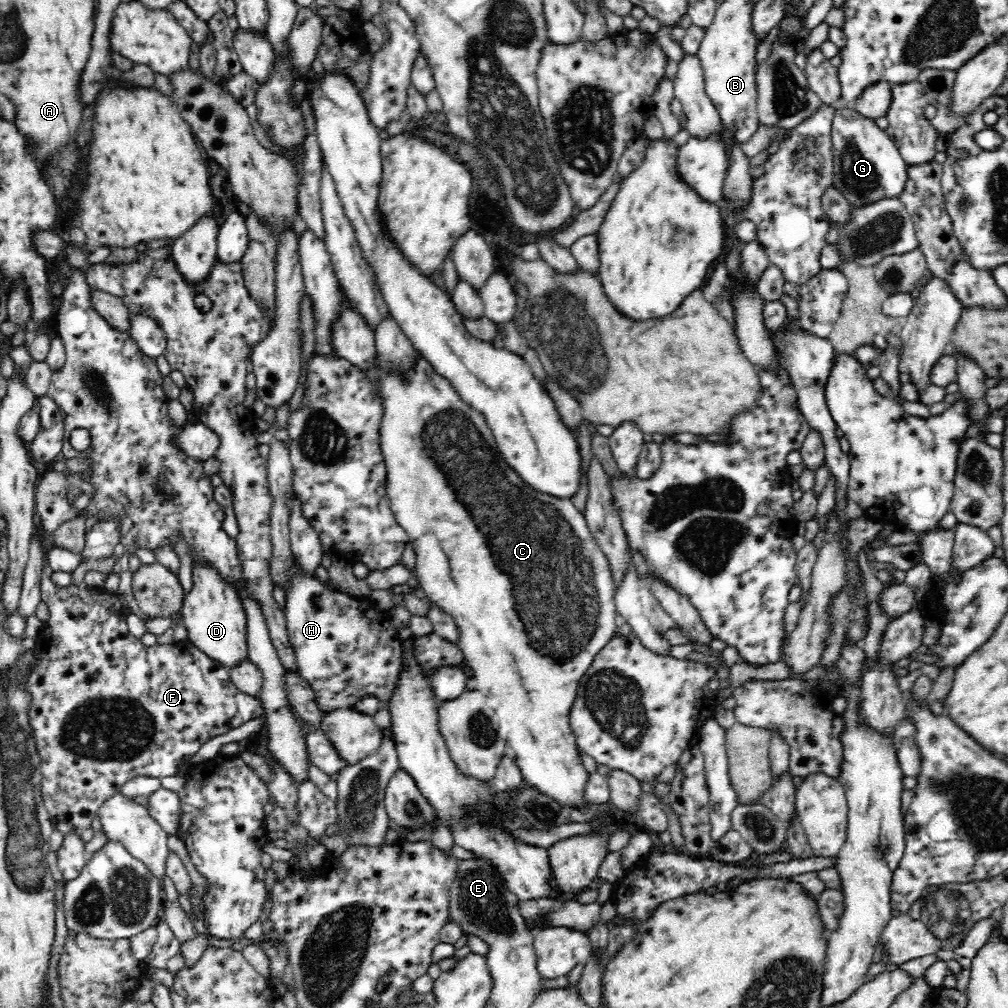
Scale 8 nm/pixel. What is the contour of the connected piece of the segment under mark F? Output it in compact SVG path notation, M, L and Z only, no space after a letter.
M43 572L39 581L40 601L42 601L42 604L46 604L49 618L44 622L40 636L35 639L33 657L36 664L31 668L27 677L28 682L25 684L26 694L30 695L30 710L26 710L26 717L28 717L28 723L30 723L30 730L34 731L34 743L37 744L38 755L41 756L43 764L40 767L41 794L46 810L49 811L54 823L68 822L79 831L90 828L92 819L96 816L96 813L99 813L96 811L100 810L101 804L107 798L118 793L122 783L137 776L150 776L159 779L164 776L174 776L176 767L182 763L189 764L190 758L198 752L206 740L210 740L218 734L226 734L249 720L263 716L264 710L261 700L238 691L238 688L232 683L230 669L222 666L220 662L216 662L197 648L194 648L196 662L192 662L192 656L190 656L188 648L176 648L176 644L156 644L146 647L142 645L140 638L130 635L128 625L126 625L128 611L122 606L122 599L118 596L118 593L110 594L94 588L80 589L73 585L67 587L56 585Z

